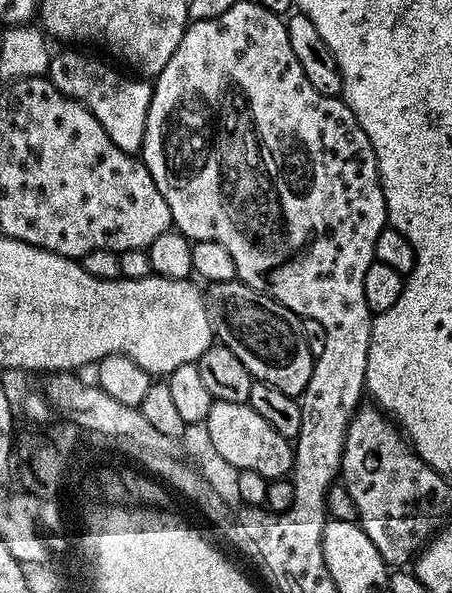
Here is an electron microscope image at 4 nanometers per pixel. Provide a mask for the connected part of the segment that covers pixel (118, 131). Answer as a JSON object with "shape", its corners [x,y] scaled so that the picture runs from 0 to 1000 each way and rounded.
{"shape":[[[142,81],[135,91],[115,91],[102,126],[106,137],[119,142],[119,148],[128,148],[128,155],[162,165],[166,172],[179,172],[217,202],[217,209],[235,216],[235,229],[243,229],[243,236],[252,236],[270,256],[299,261],[319,243],[338,140],[272,116],[254,118],[226,99],[175,91],[168,84],[175,83]]]}

